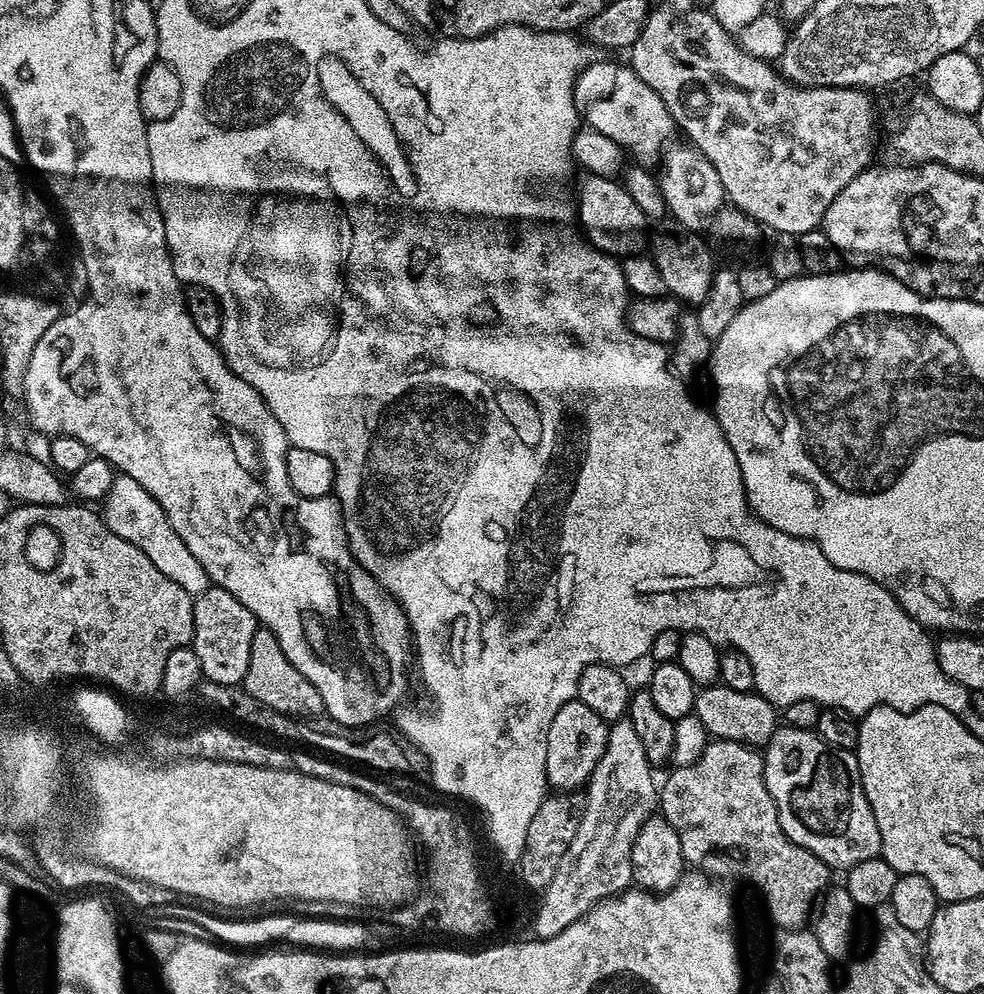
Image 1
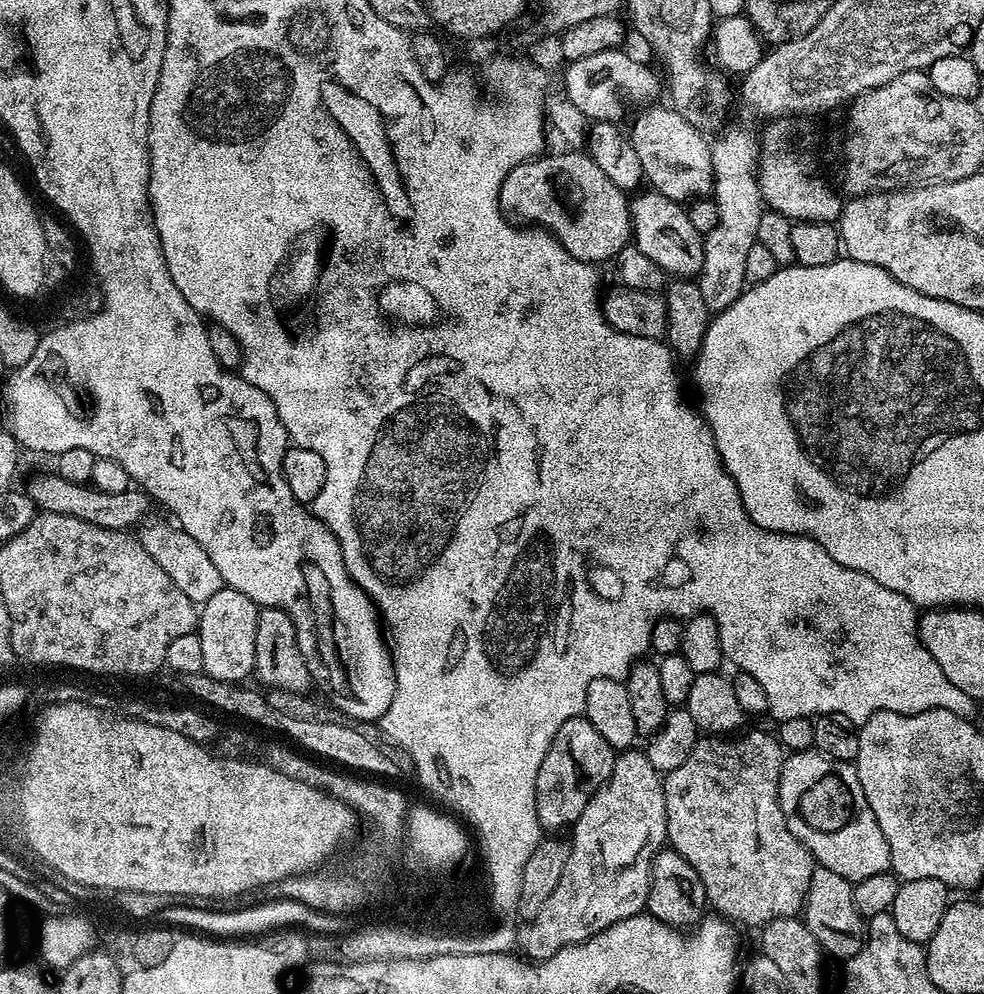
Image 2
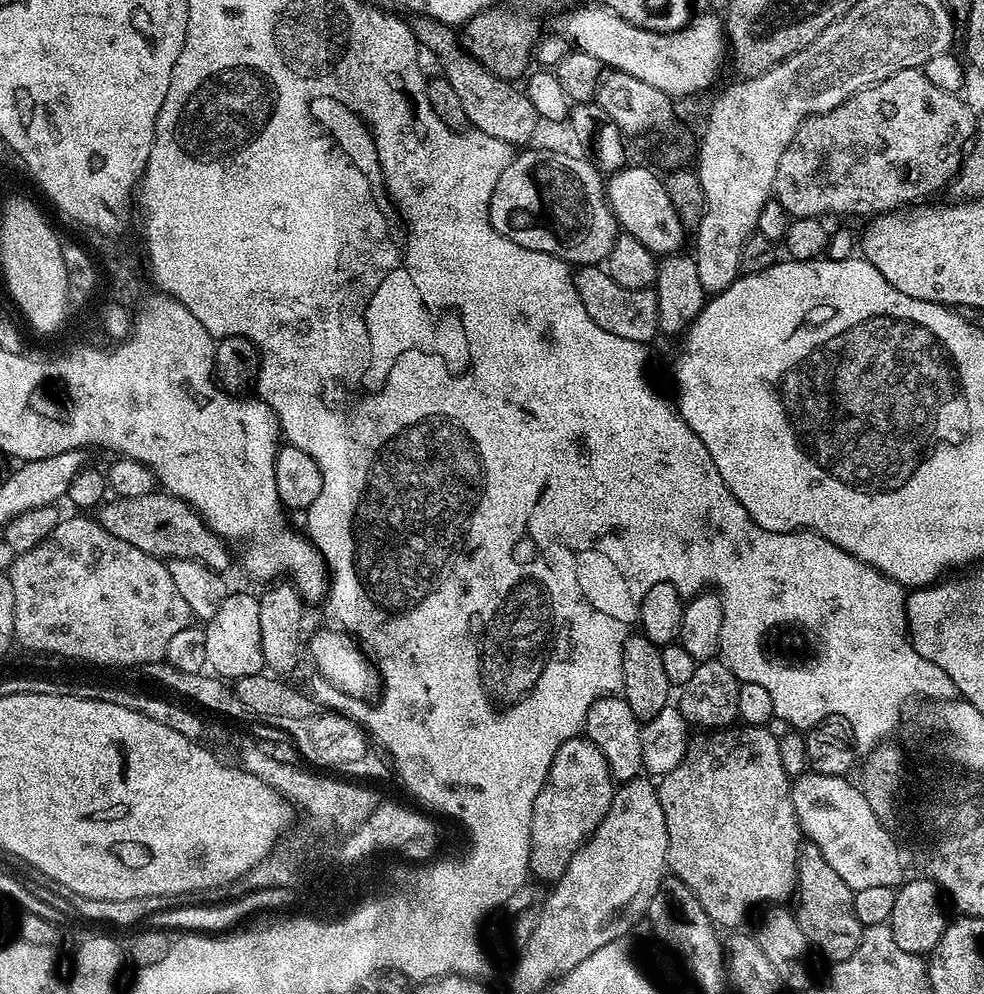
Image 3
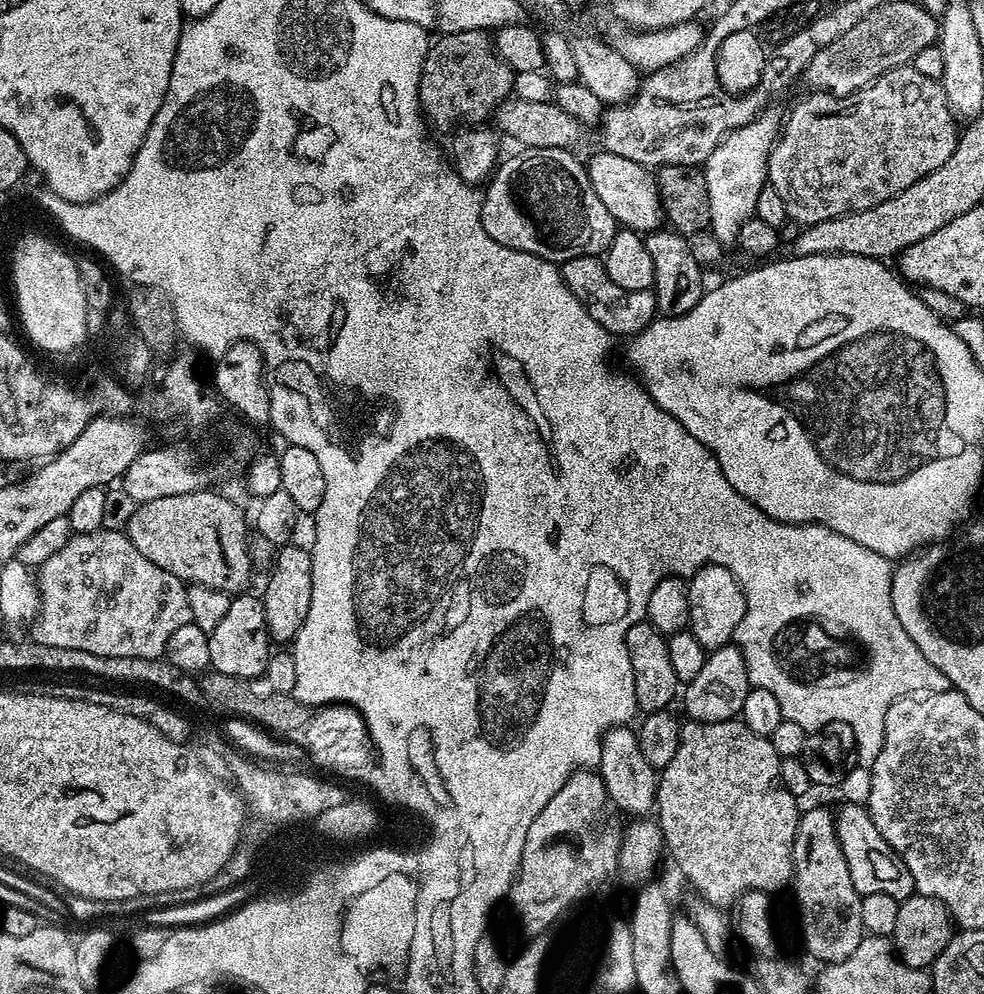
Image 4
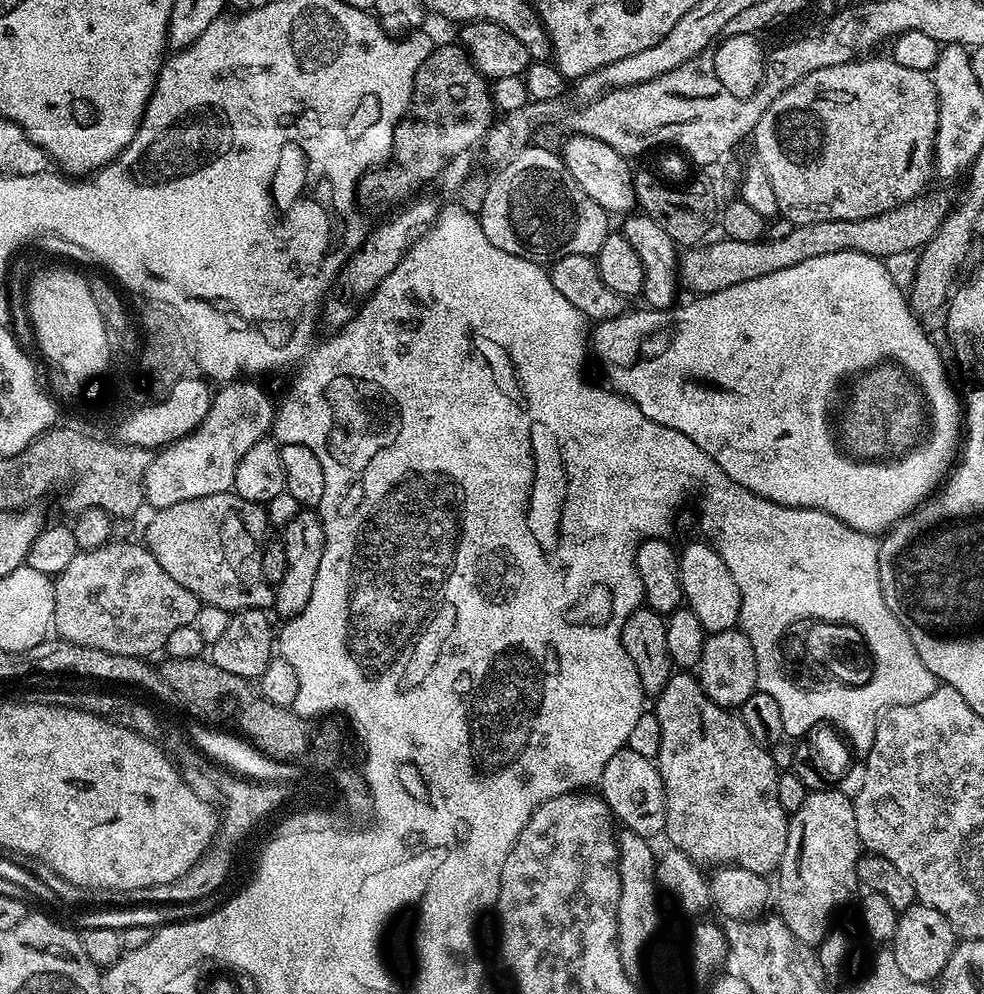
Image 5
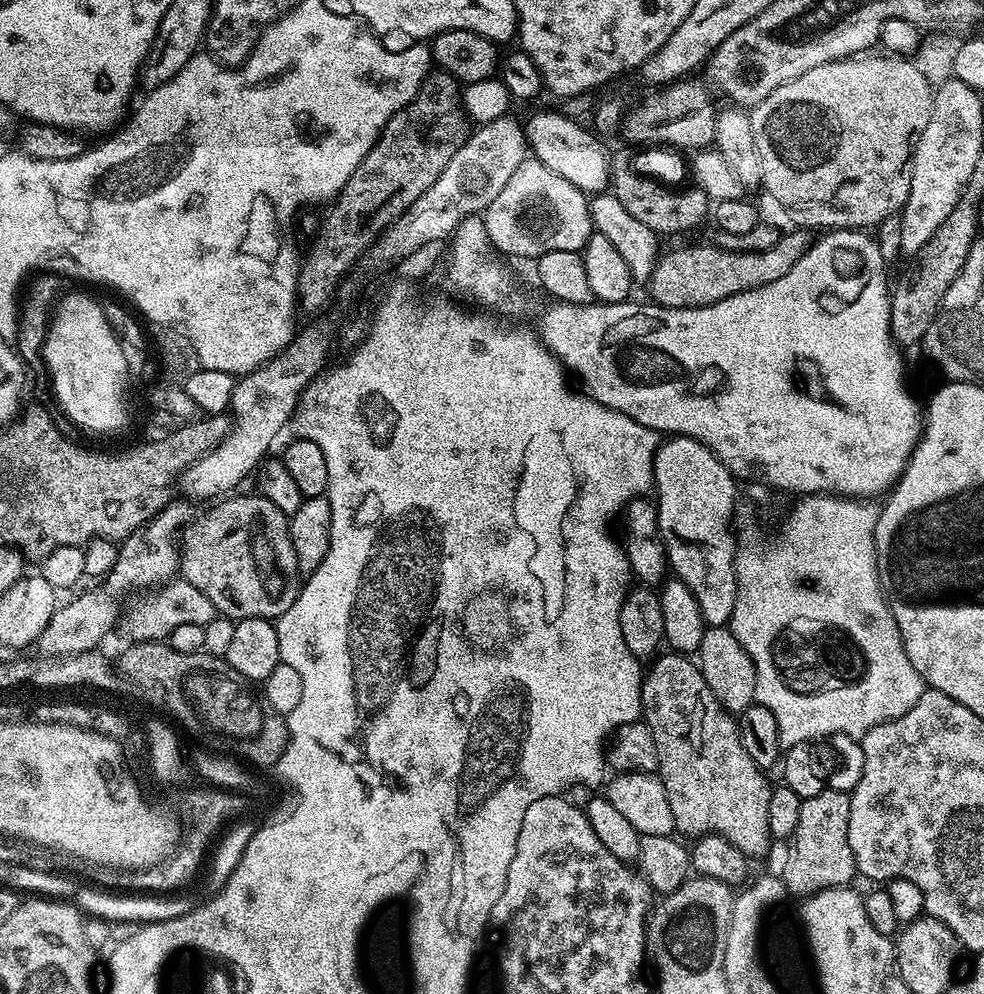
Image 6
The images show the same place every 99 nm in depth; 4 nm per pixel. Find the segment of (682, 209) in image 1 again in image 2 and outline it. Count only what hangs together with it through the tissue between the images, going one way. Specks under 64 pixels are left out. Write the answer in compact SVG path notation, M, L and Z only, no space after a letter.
M660 102L641 107L637 112L640 113L632 124L630 139L638 154L638 162L642 162L644 178L651 191L681 202L707 197L714 188L712 145L709 137L704 137L707 135L686 118L682 118L682 114L675 108L663 108Z

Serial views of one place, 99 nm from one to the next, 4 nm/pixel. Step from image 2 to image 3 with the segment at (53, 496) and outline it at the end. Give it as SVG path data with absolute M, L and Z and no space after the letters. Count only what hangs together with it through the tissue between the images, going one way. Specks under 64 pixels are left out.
M154 490L138 498L121 496L110 500L99 505L98 519L103 528L114 534L114 538L122 538L122 542L130 542L130 546L138 546L138 550L151 556L168 560L200 560L216 572L225 571L229 545L221 536L214 534L200 514L182 498Z

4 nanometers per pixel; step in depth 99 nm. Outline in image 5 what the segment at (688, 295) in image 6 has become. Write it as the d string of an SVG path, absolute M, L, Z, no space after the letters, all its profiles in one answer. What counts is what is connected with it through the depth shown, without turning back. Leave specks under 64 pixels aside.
M921 194L874 218L797 224L790 234L773 240L765 238L754 242L734 242L719 238L713 244L689 247L685 251L688 253L685 256L683 253L678 260L679 283L683 287L685 284L692 294L709 296L718 290L738 286L738 282L750 282L750 278L766 278L766 274L774 274L777 270L790 270L790 266L798 266L798 262L806 262L806 258L822 258L822 254L861 252L885 258L903 251L917 251L928 244L930 238L934 238L938 226L942 226L948 217L950 207L950 200L946 197L928 195Z

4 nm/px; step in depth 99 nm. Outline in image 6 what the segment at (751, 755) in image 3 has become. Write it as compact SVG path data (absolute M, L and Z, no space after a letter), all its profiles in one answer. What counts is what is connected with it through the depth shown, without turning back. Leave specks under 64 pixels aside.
M665 654L657 655L655 659L649 663L653 663L649 668L647 665L640 685L640 702L642 705L642 719L644 723L650 726L652 737L654 738L658 775L666 790L666 802L670 802L670 812L674 814L676 832L679 833L681 837L692 836L691 838L721 836L729 840L734 846L738 846L738 850L744 856L755 858L755 856L766 855L768 847L773 847L774 844L772 835L770 834L770 794L772 793L773 785L771 783L768 784L766 772L757 766L754 759L750 758L750 754L746 752L746 748L743 746L743 738L740 736L740 726L737 717L716 701L714 694L710 690L710 686L706 682L706 678L700 673L699 663L684 654L664 655Z

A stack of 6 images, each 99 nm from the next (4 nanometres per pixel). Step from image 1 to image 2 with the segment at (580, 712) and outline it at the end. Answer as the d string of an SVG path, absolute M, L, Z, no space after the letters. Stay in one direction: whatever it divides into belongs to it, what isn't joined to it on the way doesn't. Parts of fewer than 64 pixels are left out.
M581 714L570 718L566 722L562 722L561 728L558 730L558 734L554 734L554 742L550 742L550 750L546 754L546 758L542 758L542 766L538 766L538 782L536 783L536 813L540 819L541 829L548 834L556 834L559 828L571 829L573 824L582 814L583 810L586 809L586 804L590 802L594 794L598 789L606 784L611 776L612 767L615 764L616 757L618 755L617 749L610 746L610 742L606 742L606 738L602 738L602 734L598 734L598 730L594 730L594 726L589 722L588 717Z

